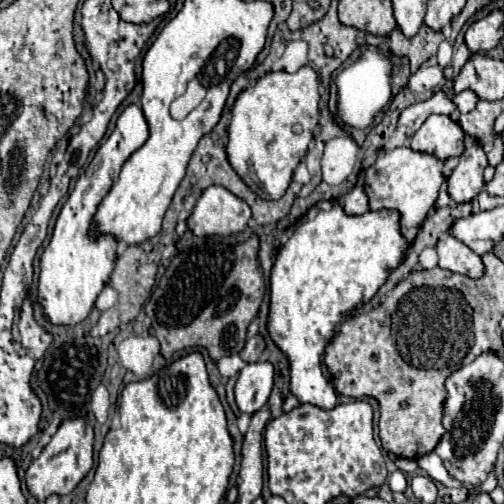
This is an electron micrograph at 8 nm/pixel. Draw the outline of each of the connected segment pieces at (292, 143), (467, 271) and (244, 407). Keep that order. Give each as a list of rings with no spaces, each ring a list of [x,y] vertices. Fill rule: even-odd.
[[[306,64],[292,74],[284,70],[268,72],[236,98],[234,116],[228,126],[226,154],[232,168],[262,198],[282,198],[292,180],[294,168],[304,158],[308,144],[314,138],[314,128],[320,120],[318,88],[318,72]],[[294,124],[302,126],[300,134],[294,132]]]
[[[452,234],[438,240],[436,252],[440,258],[438,266],[444,270],[458,272],[470,278],[480,278],[484,272],[482,258],[476,252],[472,252],[464,242],[456,240]]]
[[[252,362],[240,370],[234,386],[240,412],[254,414],[266,402],[274,386],[274,366],[270,362]]]

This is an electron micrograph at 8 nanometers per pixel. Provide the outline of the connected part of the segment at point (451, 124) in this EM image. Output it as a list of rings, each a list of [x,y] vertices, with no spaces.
[[[430,116],[412,136],[410,148],[434,154],[442,160],[460,156],[464,152],[464,130],[450,116]]]

